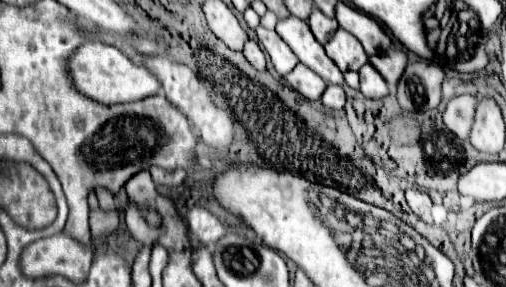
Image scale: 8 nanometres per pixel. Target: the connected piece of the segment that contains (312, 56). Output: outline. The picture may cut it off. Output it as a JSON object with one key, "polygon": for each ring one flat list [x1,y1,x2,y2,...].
{"polygon":[[289,16,285,20,279,20,275,30,295,52,299,62,303,62,305,66,315,70,327,84,343,84,341,70,333,64,331,58,325,56,323,46,311,34,307,22,299,20,295,16]]}

